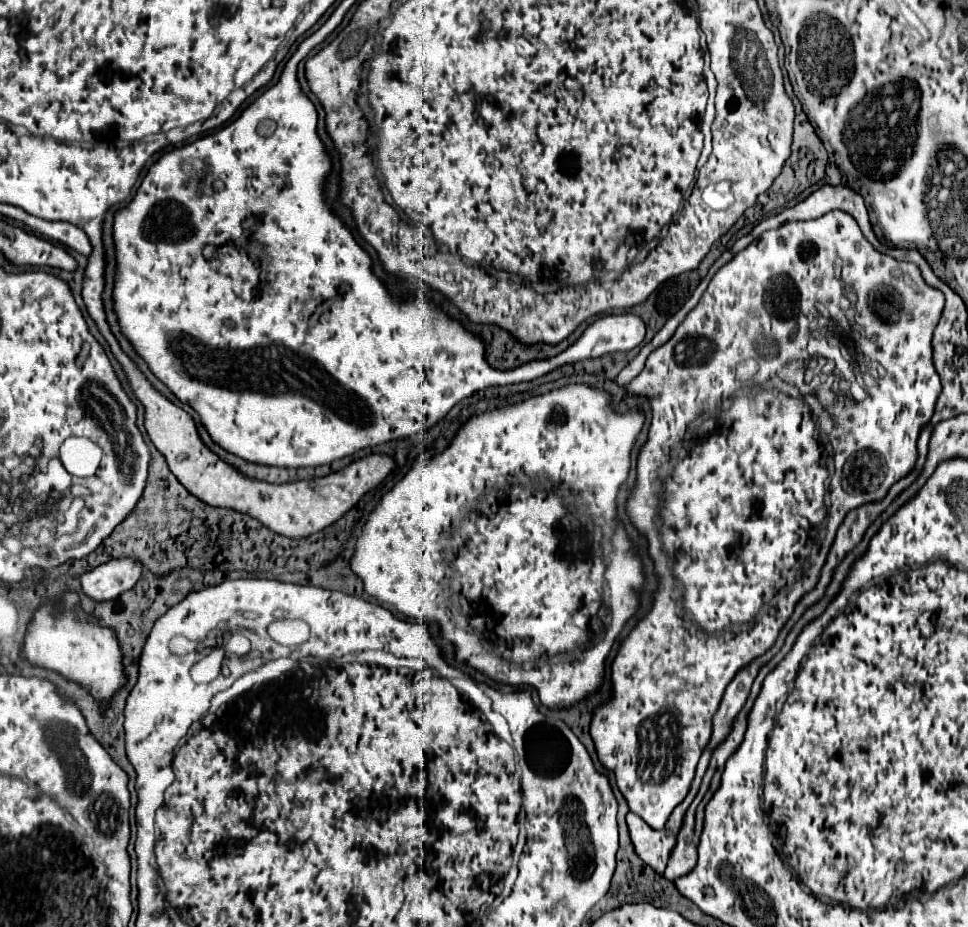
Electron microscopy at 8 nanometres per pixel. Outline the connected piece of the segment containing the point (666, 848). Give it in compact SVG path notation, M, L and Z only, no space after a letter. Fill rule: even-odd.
M628 813L626 817L628 821L628 829L630 829L630 837L632 843L636 847L638 857L650 865L656 873L664 873L668 859L658 859L658 855L670 855L670 851L674 849L674 835L646 835L646 823L644 819L640 819L634 813Z

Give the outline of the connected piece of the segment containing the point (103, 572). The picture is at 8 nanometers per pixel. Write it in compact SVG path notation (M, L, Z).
M134 557L110 559L108 563L102 563L96 569L80 575L80 581L86 595L94 597L94 601L106 601L132 589L142 571L142 563L138 563Z

